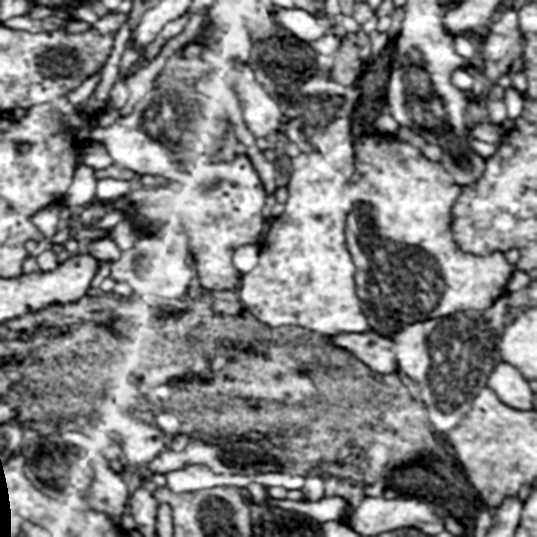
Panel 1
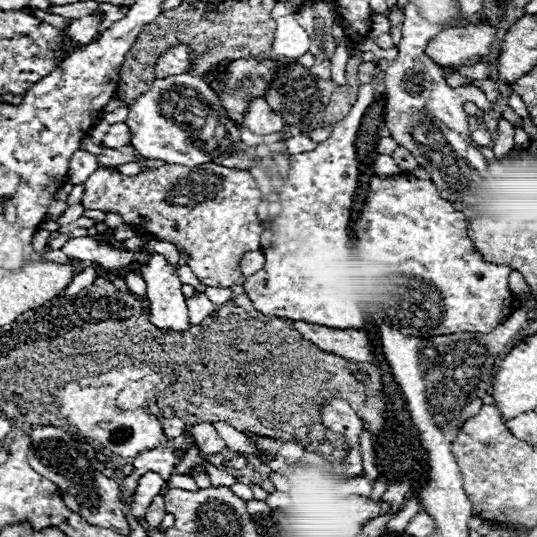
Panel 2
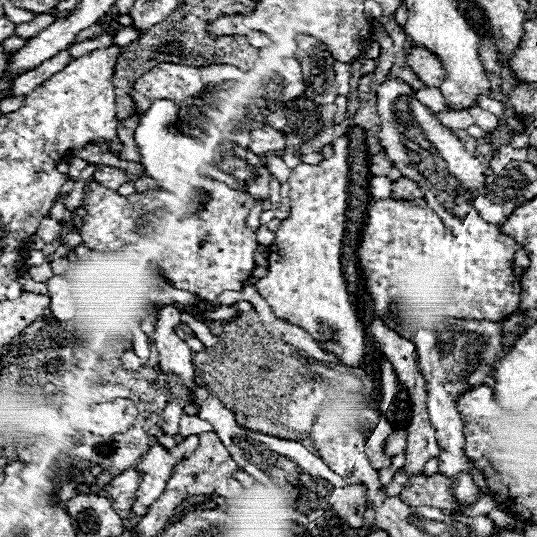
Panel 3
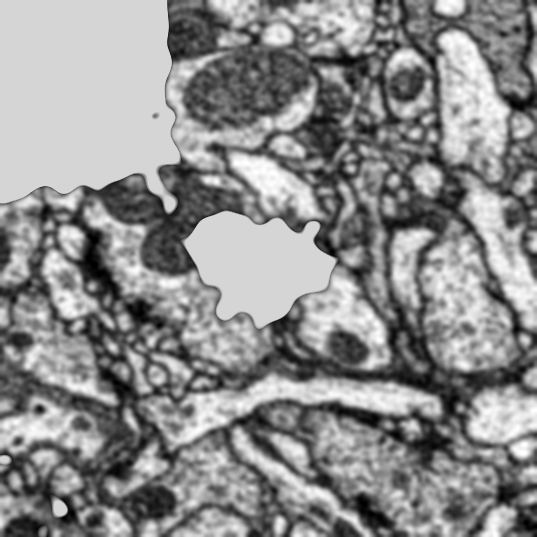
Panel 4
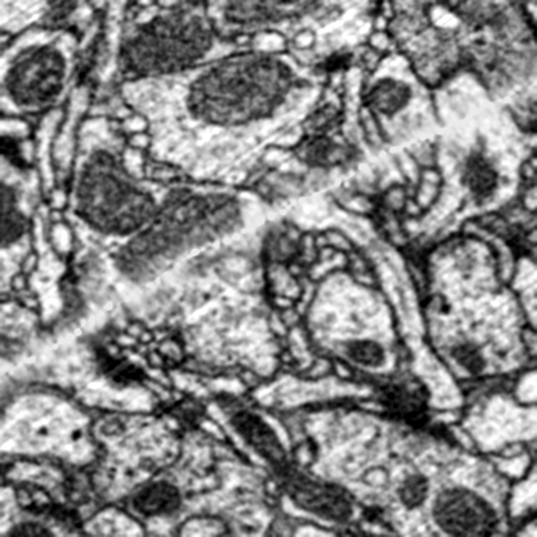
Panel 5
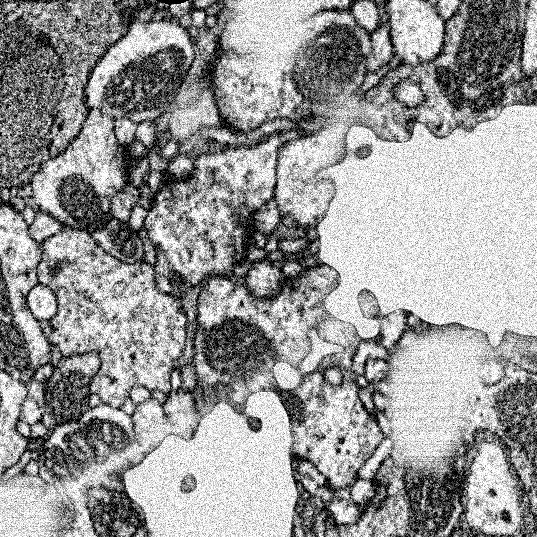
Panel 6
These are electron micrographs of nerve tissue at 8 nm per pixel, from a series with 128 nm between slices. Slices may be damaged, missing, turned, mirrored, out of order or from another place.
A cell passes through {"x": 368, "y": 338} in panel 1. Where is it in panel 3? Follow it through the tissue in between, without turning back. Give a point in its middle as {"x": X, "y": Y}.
{"x": 286, "y": 331}

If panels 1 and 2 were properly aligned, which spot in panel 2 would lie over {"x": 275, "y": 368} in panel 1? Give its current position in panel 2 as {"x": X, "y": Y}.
{"x": 268, "y": 362}

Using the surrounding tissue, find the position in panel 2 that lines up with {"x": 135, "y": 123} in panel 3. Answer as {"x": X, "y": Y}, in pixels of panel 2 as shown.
{"x": 147, "y": 102}

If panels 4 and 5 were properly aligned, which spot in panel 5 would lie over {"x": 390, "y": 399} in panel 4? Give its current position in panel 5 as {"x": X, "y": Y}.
{"x": 397, "y": 395}

